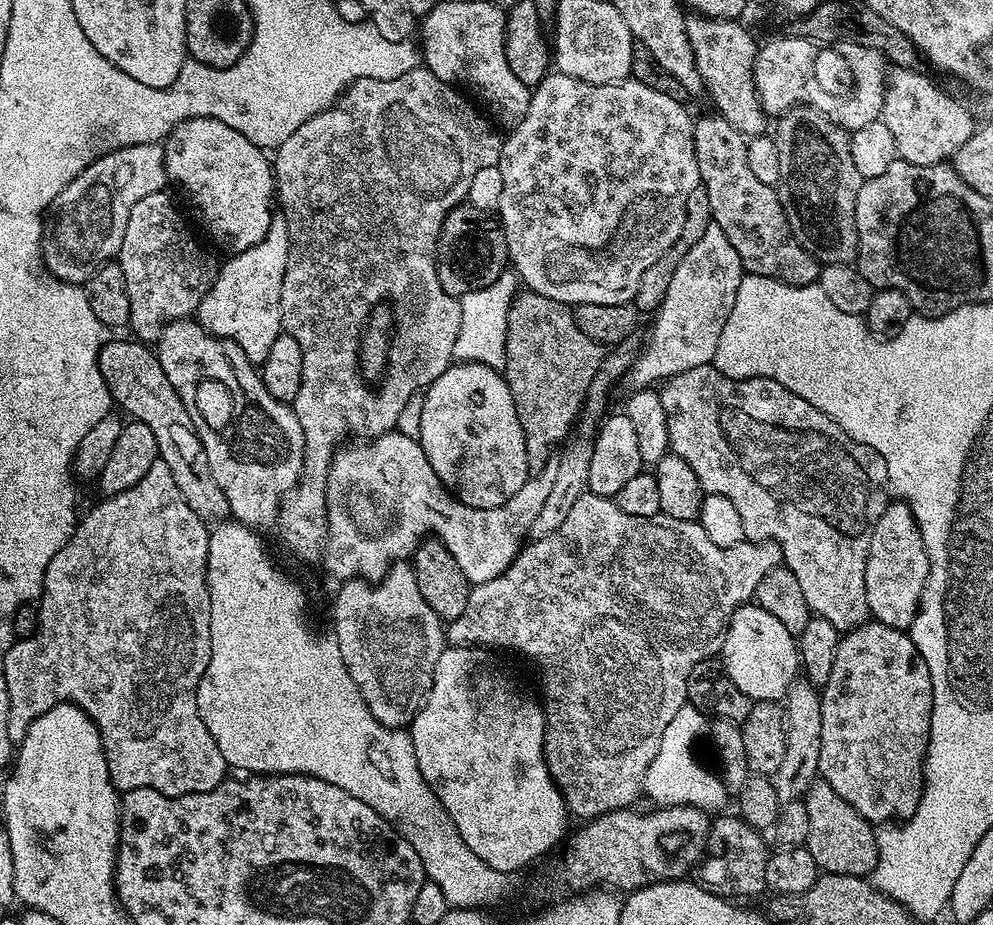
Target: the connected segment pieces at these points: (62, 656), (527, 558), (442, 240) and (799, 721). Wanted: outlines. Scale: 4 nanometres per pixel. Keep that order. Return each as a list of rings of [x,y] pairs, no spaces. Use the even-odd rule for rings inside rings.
[[[161,459],[156,460],[154,466],[146,470],[143,478],[134,486],[130,486],[130,490],[122,490],[118,495],[101,501],[93,512],[88,512],[85,516],[83,513],[82,519],[75,525],[72,536],[68,539],[68,544],[62,546],[62,550],[58,550],[58,554],[46,570],[44,591],[41,592],[38,601],[40,623],[36,626],[36,633],[17,639],[6,654],[2,671],[6,674],[6,690],[10,698],[10,738],[13,742],[22,741],[30,725],[42,714],[46,714],[46,710],[59,704],[76,704],[96,723],[96,729],[100,731],[110,778],[117,793],[149,788],[167,796],[185,796],[214,790],[219,784],[224,783],[229,767],[222,758],[222,750],[218,750],[218,742],[214,742],[210,730],[206,730],[206,722],[200,717],[200,707],[196,701],[196,691],[200,679],[206,674],[214,643],[210,638],[209,525],[200,520],[198,514],[190,510],[190,506],[186,506],[182,490],[174,486],[174,474],[170,474],[170,466],[166,466]]]
[[[586,491],[574,507],[570,515],[564,519],[562,526],[542,538],[532,540],[521,547],[516,560],[498,578],[490,578],[490,582],[471,585],[466,602],[466,610],[446,628],[446,640],[452,646],[479,646],[484,648],[509,648],[512,652],[521,652],[529,656],[544,671],[544,757],[546,766],[564,796],[564,804],[573,817],[581,816],[587,822],[603,812],[611,812],[613,808],[626,808],[635,805],[635,800],[644,792],[646,770],[650,770],[650,762],[654,762],[654,754],[658,754],[658,742],[662,742],[662,730],[674,719],[674,714],[682,710],[688,699],[688,675],[694,666],[703,660],[711,660],[719,653],[724,644],[724,631],[728,628],[730,618],[736,608],[749,603],[758,590],[758,582],[770,574],[770,570],[781,567],[780,548],[774,542],[757,542],[743,540],[729,548],[714,546],[710,538],[706,538],[706,530],[695,520],[679,520],[666,515],[650,518],[634,518],[634,514],[626,514],[626,510],[618,510],[615,499],[599,496]]]
[[[462,203],[446,218],[436,243],[440,278],[449,292],[490,286],[509,267],[506,234],[499,219],[486,210],[478,210],[470,203]]]
[[[798,678],[792,683],[792,689],[784,697],[784,729],[786,730],[786,750],[778,770],[770,779],[774,794],[778,794],[781,805],[791,800],[799,800],[808,792],[811,784],[820,775],[820,755],[822,754],[822,706],[820,693],[807,680]]]

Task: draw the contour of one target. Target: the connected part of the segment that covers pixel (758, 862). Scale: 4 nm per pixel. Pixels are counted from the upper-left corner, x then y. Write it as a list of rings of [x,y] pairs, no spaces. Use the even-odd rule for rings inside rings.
[[[720,814],[711,821],[708,828],[708,846],[704,853],[704,859],[698,865],[698,883],[707,892],[714,893],[715,896],[725,898],[740,898],[736,896],[756,896],[760,891],[768,888],[766,882],[766,862],[770,855],[770,848],[764,845],[764,840],[759,831],[750,827],[739,815]]]

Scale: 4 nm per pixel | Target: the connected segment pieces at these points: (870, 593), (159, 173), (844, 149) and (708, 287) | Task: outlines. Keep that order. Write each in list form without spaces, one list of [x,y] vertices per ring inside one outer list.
[[[903,502],[889,503],[882,518],[878,518],[878,526],[874,526],[866,562],[866,602],[871,619],[891,628],[911,629],[929,570],[926,546],[911,508]]]
[[[135,144],[108,150],[97,156],[52,199],[52,207],[46,213],[44,241],[40,243],[45,269],[67,284],[83,285],[91,280],[105,262],[115,261],[119,257],[122,238],[126,234],[126,222],[130,222],[130,210],[134,210],[134,202],[146,198],[146,194],[165,191],[167,180],[164,149],[160,144]]]
[[[797,106],[791,108],[789,112],[785,112],[783,116],[775,121],[776,132],[774,131],[774,139],[778,148],[779,155],[779,181],[775,185],[778,195],[780,195],[780,205],[784,208],[784,213],[788,219],[788,225],[792,231],[792,237],[805,249],[813,258],[819,260],[821,265],[826,264],[852,264],[856,258],[858,250],[858,226],[854,218],[854,206],[858,202],[858,190],[862,183],[862,177],[858,174],[858,169],[854,167],[854,157],[850,154],[851,135],[844,128],[839,128],[834,121],[828,116],[824,116],[817,108],[805,108]]]
[[[716,224],[706,226],[702,238],[694,242],[686,258],[678,262],[674,278],[670,278],[666,298],[662,298],[654,313],[656,321],[652,324],[648,345],[645,348],[643,345],[626,373],[631,387],[646,388],[686,370],[694,370],[694,366],[712,364],[718,338],[722,338],[722,326],[726,326],[726,318],[730,318],[730,310],[734,310],[734,298],[738,298],[738,286],[745,275],[738,250],[730,246],[730,238],[726,238]]]

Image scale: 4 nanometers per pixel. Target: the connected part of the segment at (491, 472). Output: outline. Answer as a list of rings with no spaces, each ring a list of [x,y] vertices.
[[[456,362],[438,377],[424,392],[422,406],[422,430],[418,437],[434,474],[445,488],[466,506],[475,508],[497,508],[511,496],[518,494],[529,478],[526,442],[514,398],[508,384],[497,369],[475,362]]]

